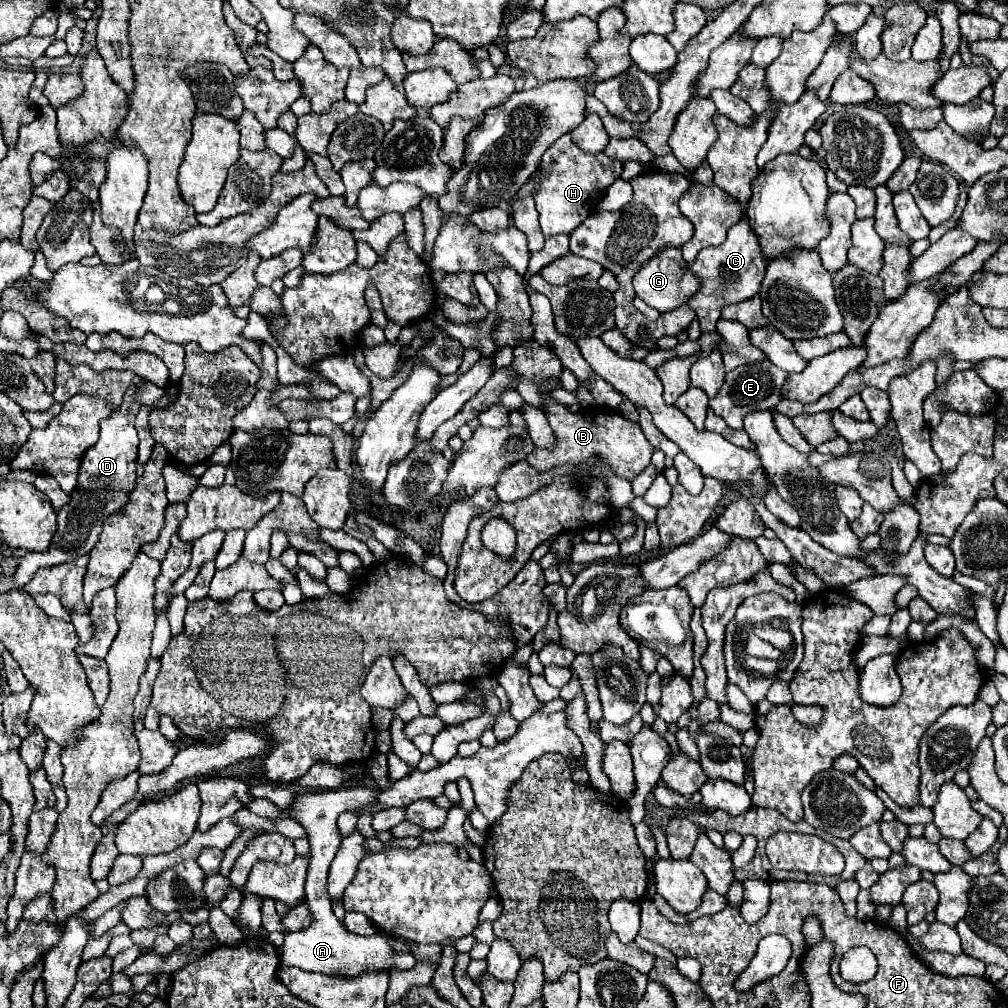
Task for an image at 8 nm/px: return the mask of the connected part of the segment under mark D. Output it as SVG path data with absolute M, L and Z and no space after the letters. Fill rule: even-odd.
M129 388L125 394L127 398L123 400L121 408L113 412L107 420L101 422L101 438L95 446L91 446L81 460L79 466L79 486L71 492L71 500L59 510L57 514L57 532L55 538L49 546L49 550L43 552L27 552L15 574L13 574L13 586L23 588L37 570L41 568L51 568L59 566L63 562L71 562L79 556L89 554L89 550L97 544L97 538L101 534L101 524L103 518L119 510L121 506L127 504L129 492L135 488L135 460L137 460L137 430L135 430L135 414L139 410L139 404L129 396L135 394L135 388Z

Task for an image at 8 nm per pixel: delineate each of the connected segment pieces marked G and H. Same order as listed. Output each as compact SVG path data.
M665 248L639 266L637 274L633 276L633 288L635 294L651 308L659 312L671 312L687 302L687 298L699 288L699 280L687 272L687 262L683 262L679 248Z
M563 134L553 146L549 146L539 162L537 188L533 198L539 212L541 232L545 236L571 234L599 204L603 192L613 184L613 180L623 172L623 164L617 158L609 158L605 152L589 154L583 152L569 134Z

